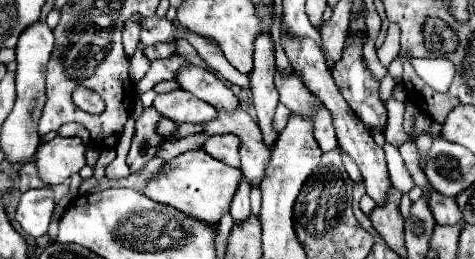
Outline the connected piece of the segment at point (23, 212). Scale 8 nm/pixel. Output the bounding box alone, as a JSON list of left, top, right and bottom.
[16,188,56,238]

